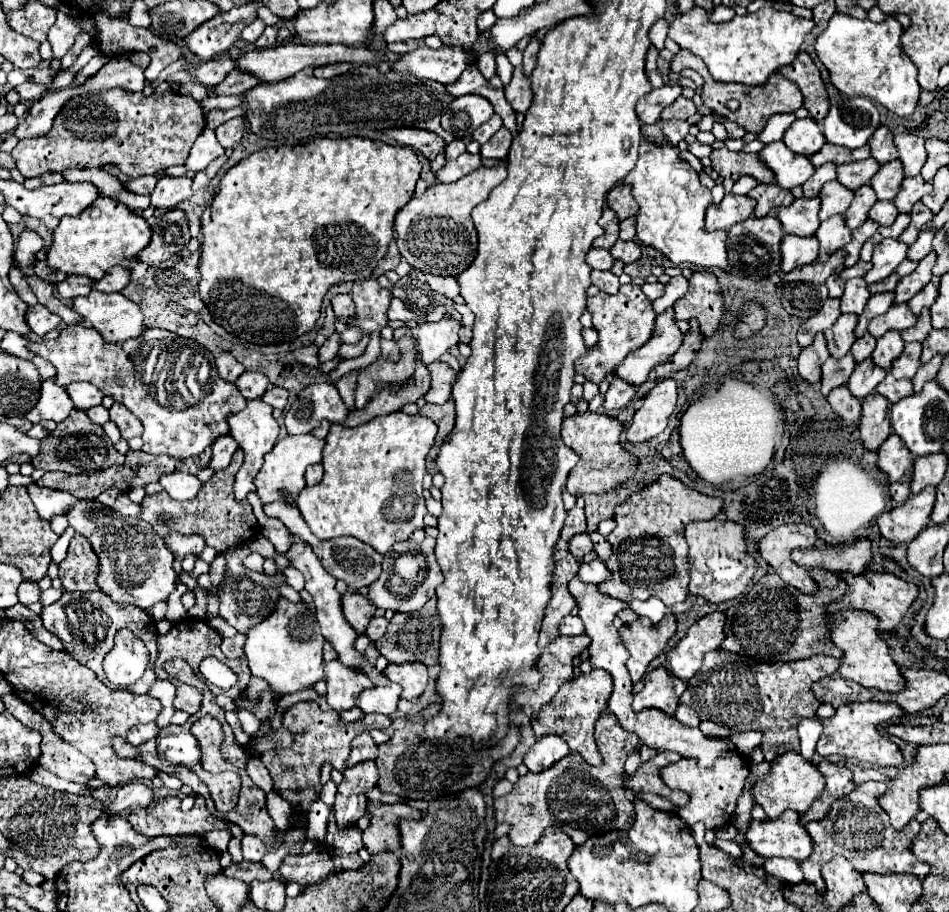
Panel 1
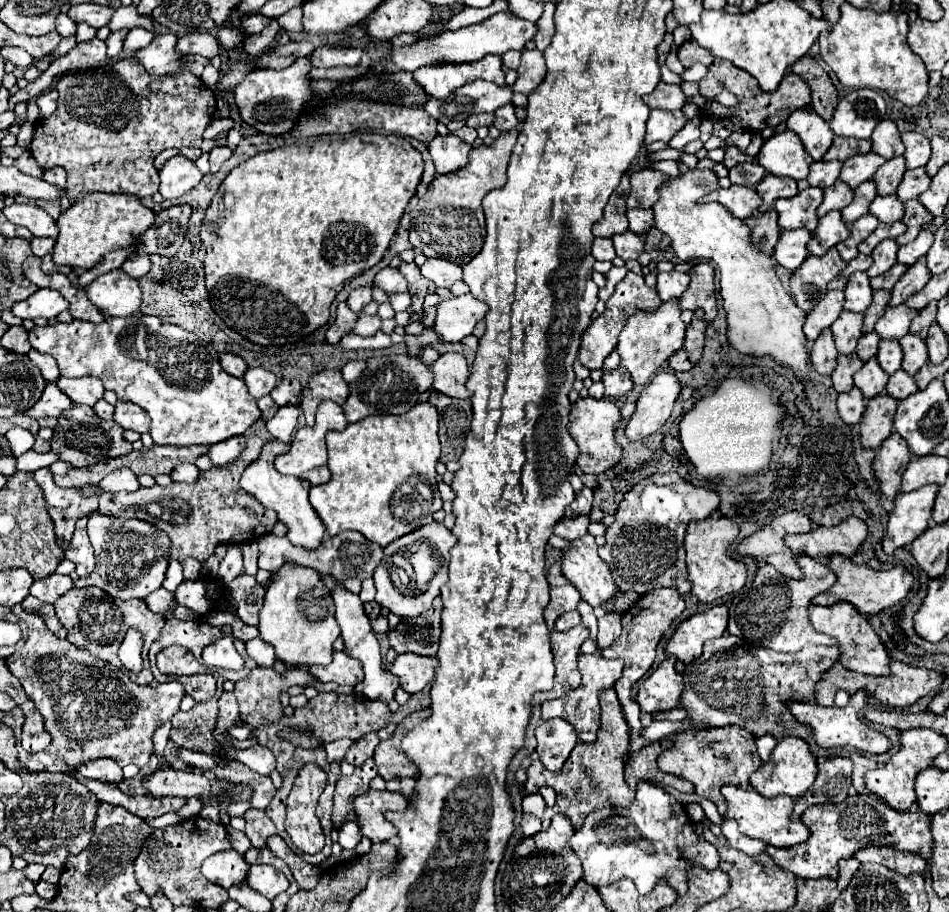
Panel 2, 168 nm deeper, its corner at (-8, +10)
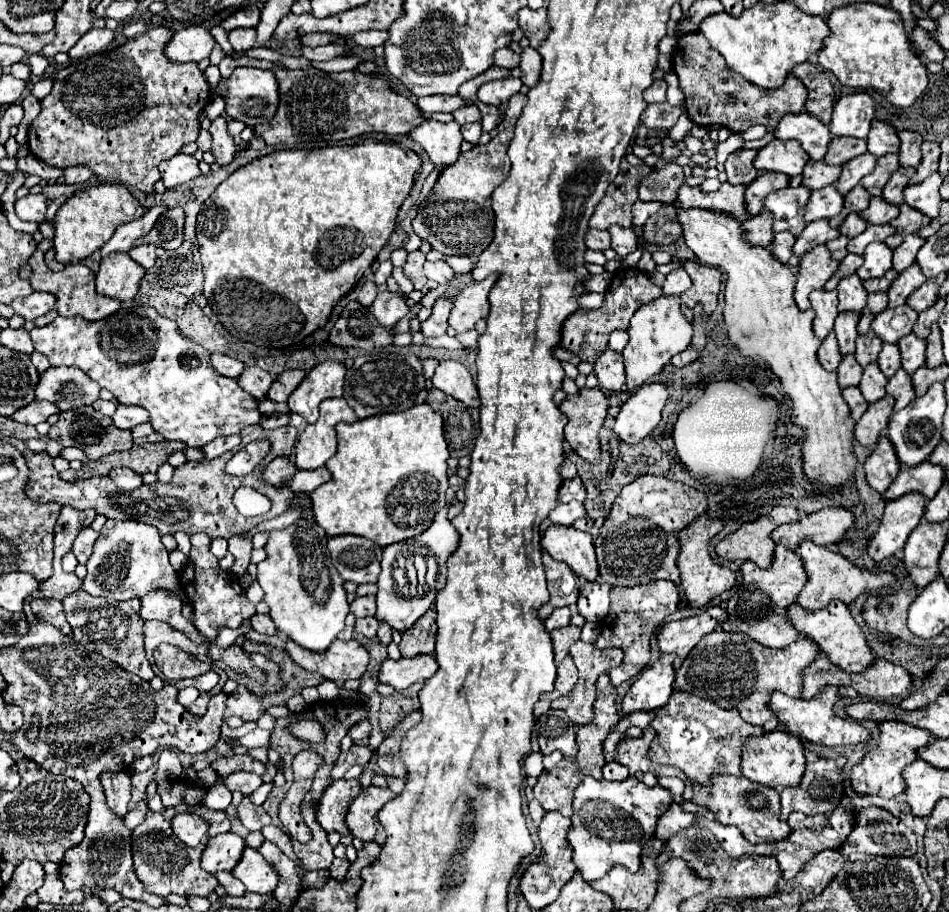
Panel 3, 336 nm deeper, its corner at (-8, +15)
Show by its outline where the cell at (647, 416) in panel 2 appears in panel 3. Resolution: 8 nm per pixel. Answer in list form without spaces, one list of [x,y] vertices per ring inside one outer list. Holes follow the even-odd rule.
[[[662,383],[642,385],[622,407],[612,431],[626,443],[638,443],[660,423],[660,413],[668,399],[668,387]]]

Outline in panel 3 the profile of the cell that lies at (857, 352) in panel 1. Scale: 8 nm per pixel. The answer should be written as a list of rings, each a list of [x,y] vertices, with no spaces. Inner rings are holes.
[[[868,331],[866,335],[860,335],[856,339],[856,361],[862,367],[866,367],[878,359],[880,349],[882,349],[882,341],[872,331]]]

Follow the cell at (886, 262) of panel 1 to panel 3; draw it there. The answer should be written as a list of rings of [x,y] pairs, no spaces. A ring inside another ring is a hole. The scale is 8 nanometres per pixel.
[[[870,243],[864,249],[864,263],[856,271],[860,279],[874,279],[882,277],[892,267],[892,251],[884,243]]]

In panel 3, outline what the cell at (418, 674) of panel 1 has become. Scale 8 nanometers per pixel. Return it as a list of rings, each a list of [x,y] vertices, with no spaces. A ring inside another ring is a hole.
[[[418,655],[414,659],[386,659],[380,669],[380,683],[392,685],[396,691],[404,691],[414,683],[424,683],[438,671],[438,663],[432,655]]]

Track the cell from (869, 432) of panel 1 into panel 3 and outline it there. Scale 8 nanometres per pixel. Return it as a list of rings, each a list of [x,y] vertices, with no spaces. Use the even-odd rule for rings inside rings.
[[[886,395],[884,399],[872,403],[868,407],[868,411],[860,417],[860,421],[856,423],[856,441],[862,447],[874,447],[876,445],[878,437],[886,431],[892,409],[894,409],[894,397]]]

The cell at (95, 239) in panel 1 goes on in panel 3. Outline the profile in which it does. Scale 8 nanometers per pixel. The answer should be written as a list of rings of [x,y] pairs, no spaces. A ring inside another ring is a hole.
[[[118,183],[92,185],[74,193],[54,217],[54,251],[56,261],[76,263],[98,251],[116,231],[118,225],[142,217],[146,209],[132,197],[132,193]]]

